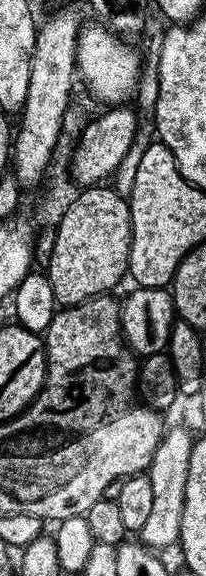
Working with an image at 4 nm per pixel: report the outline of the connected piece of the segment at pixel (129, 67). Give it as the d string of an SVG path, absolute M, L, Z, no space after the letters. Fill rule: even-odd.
M90 21L78 32L76 45L77 74L80 83L90 90L90 95L102 105L126 105L135 98L138 78L141 75L143 56L133 42L114 35L97 21Z

